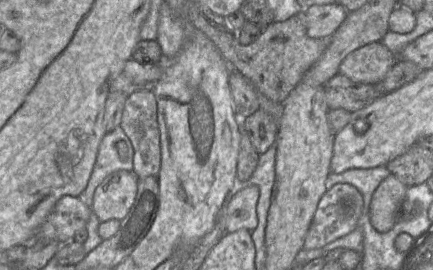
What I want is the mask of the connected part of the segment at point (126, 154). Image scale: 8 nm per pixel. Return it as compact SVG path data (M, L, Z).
M120 126L106 133L100 143L96 162L86 189L77 197L85 205L92 208L94 193L99 184L115 171L132 171L133 158L132 143Z

